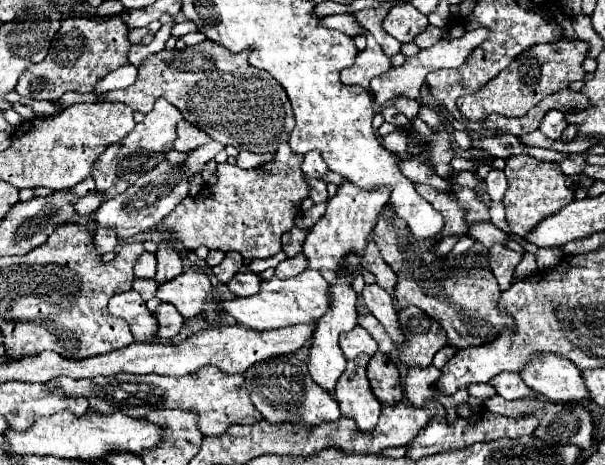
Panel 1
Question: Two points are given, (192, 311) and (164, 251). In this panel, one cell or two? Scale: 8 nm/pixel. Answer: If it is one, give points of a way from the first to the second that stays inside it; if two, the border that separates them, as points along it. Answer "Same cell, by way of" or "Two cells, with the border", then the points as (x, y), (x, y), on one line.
Two cells, with the border (158, 285), (174, 280), (175, 278), (177, 278), (177, 276), (179, 276), (179, 274), (182, 274), (185, 271), (185, 269)

